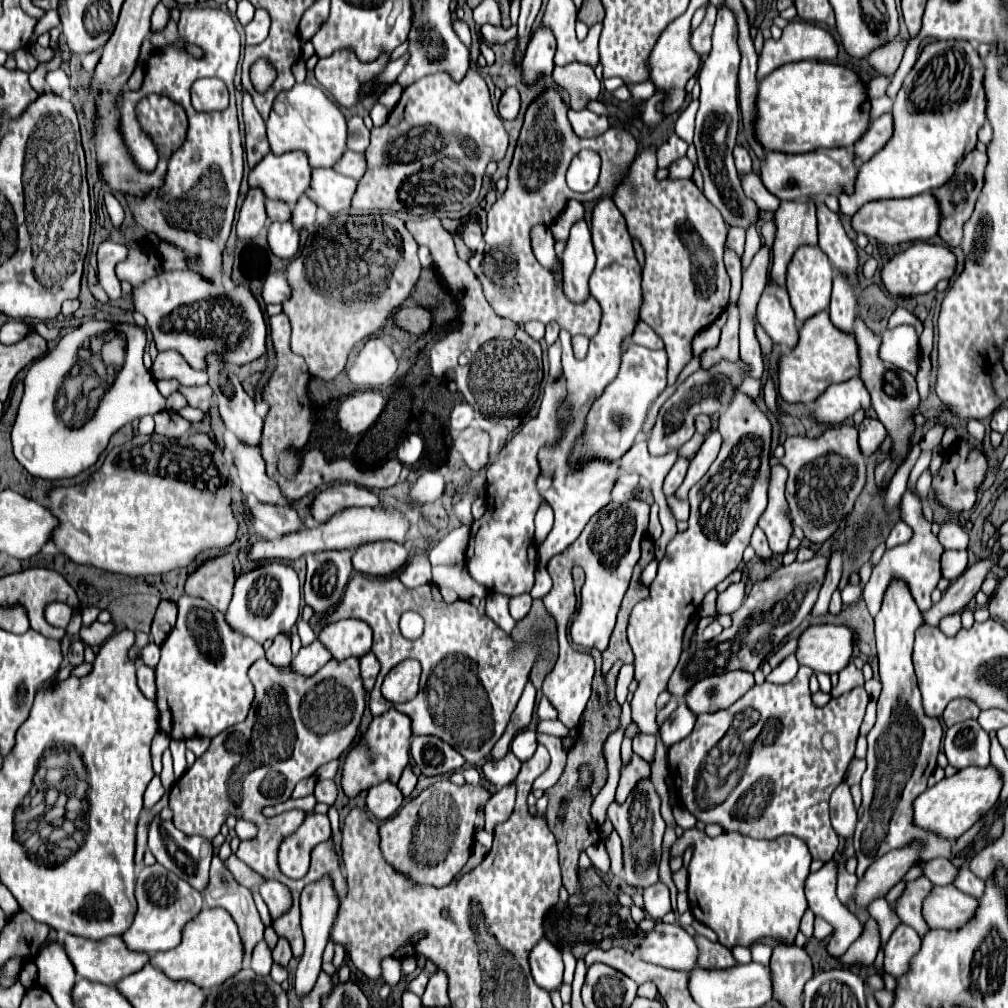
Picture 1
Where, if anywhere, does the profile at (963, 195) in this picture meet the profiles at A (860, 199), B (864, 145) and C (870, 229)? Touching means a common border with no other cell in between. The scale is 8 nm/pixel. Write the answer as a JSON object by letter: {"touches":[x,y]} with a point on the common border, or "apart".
{"A":{"touches":[955,171]},"B":"apart","C":{"touches":[940,210]}}

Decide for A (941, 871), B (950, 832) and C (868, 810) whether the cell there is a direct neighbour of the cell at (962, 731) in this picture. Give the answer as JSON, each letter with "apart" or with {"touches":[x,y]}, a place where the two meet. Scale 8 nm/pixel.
{"A":"apart","B":{"touches":[975,765]},"C":{"touches":[942,738]}}

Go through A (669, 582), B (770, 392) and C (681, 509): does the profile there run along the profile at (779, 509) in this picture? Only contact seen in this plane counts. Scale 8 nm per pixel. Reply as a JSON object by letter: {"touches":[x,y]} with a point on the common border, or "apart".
{"A":{"touches":[767,494]},"B":"apart","C":"apart"}

